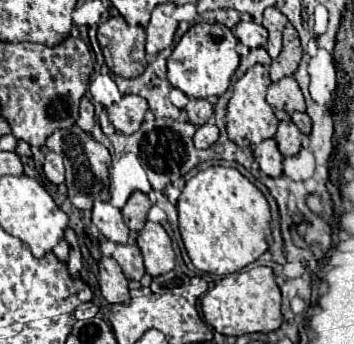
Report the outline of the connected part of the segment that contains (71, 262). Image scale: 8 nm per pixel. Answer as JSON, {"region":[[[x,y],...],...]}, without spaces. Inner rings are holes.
{"region":[[[70,249],[70,259],[68,259],[68,269],[72,277],[78,277],[78,271],[82,267],[82,255],[80,249]]]}

